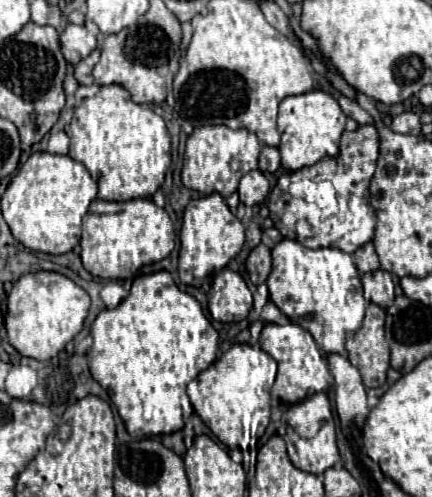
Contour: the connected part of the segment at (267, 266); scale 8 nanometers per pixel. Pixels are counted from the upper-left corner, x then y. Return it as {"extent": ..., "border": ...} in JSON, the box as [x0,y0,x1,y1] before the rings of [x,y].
{"extent":[245,243,271,285],"border":[[[259,243],[251,255],[247,257],[245,261],[245,269],[247,269],[247,275],[251,279],[253,285],[261,285],[265,283],[269,271],[271,271],[271,251],[269,247],[265,247],[263,243]]]}

